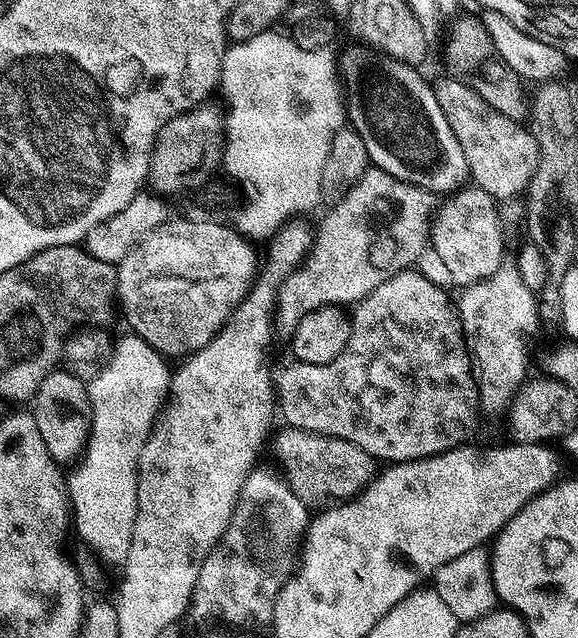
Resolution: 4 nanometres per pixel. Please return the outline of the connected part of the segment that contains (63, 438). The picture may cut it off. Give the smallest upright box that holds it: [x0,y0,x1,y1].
[30,370,92,466]

